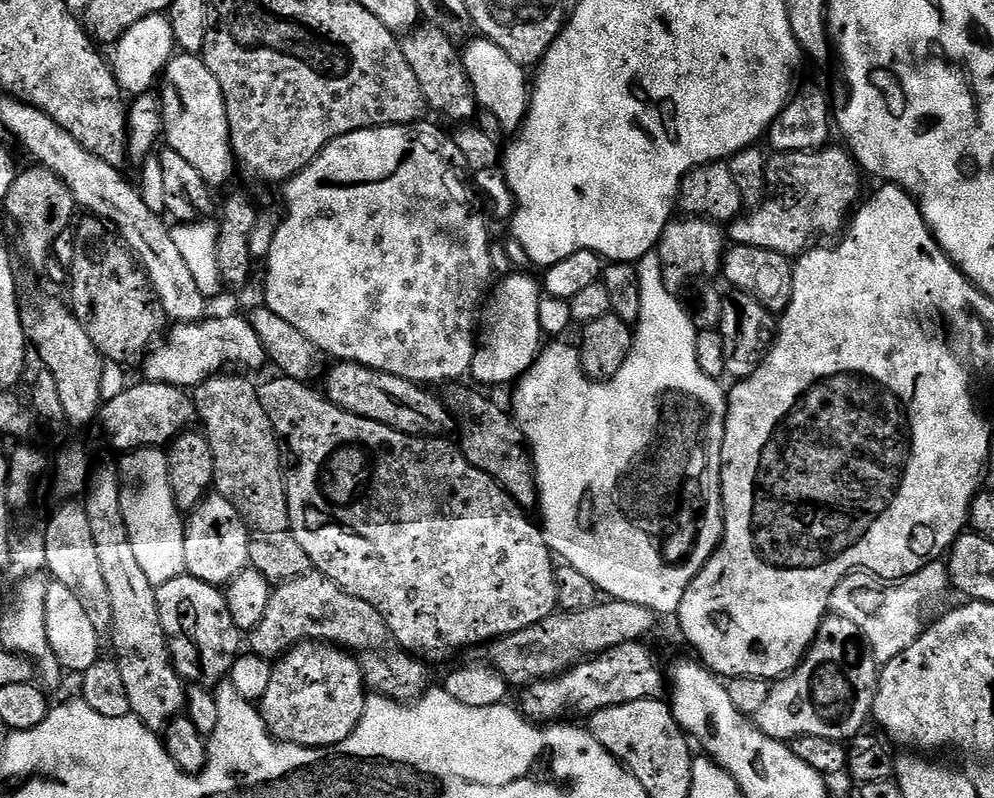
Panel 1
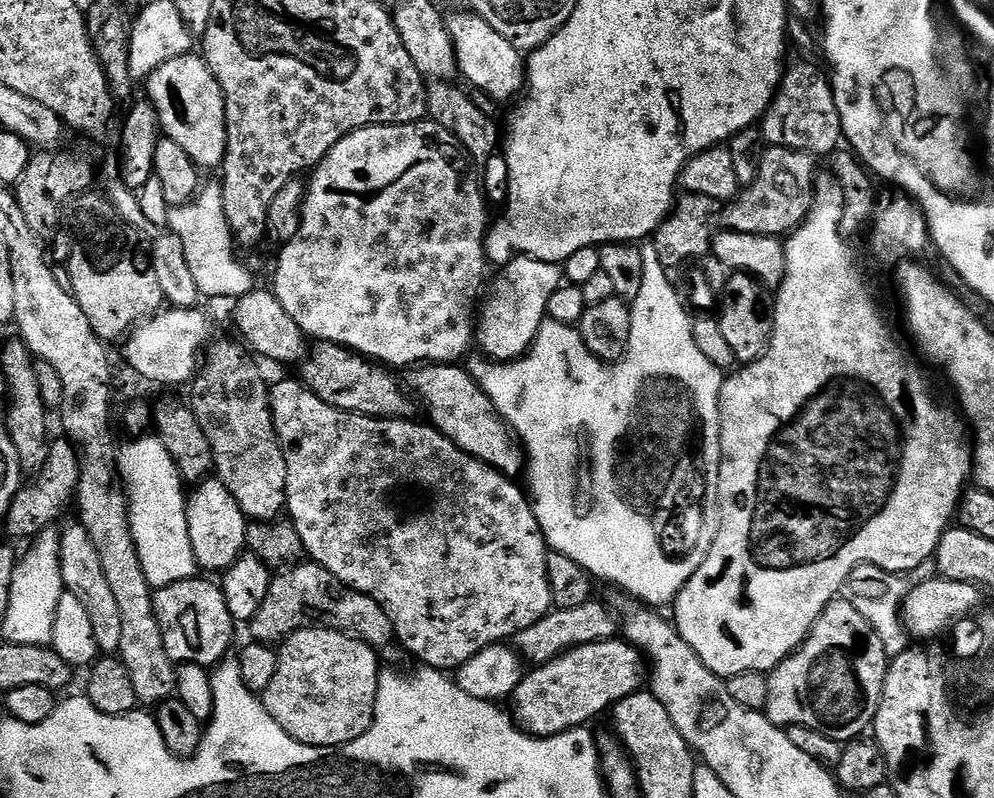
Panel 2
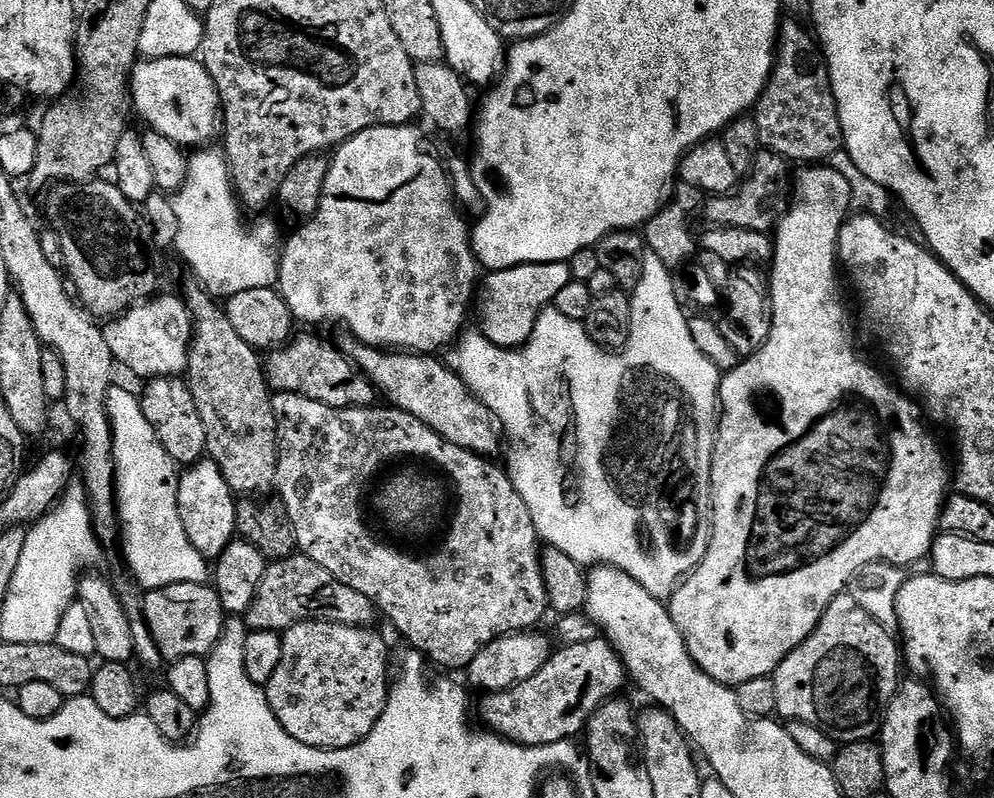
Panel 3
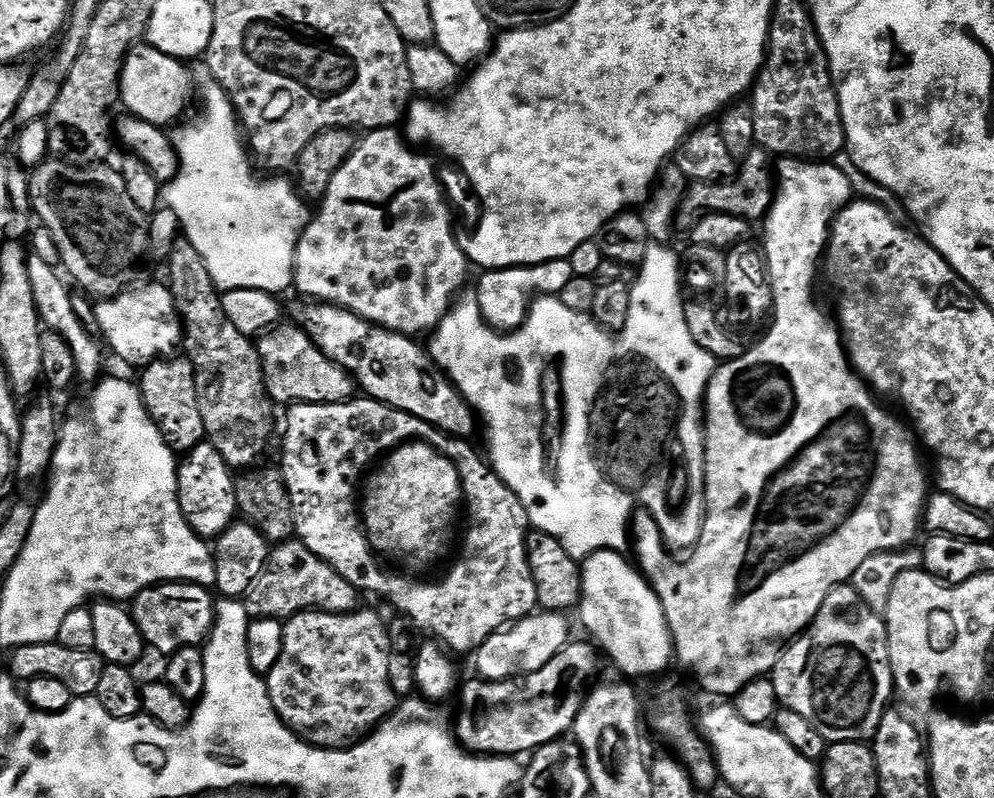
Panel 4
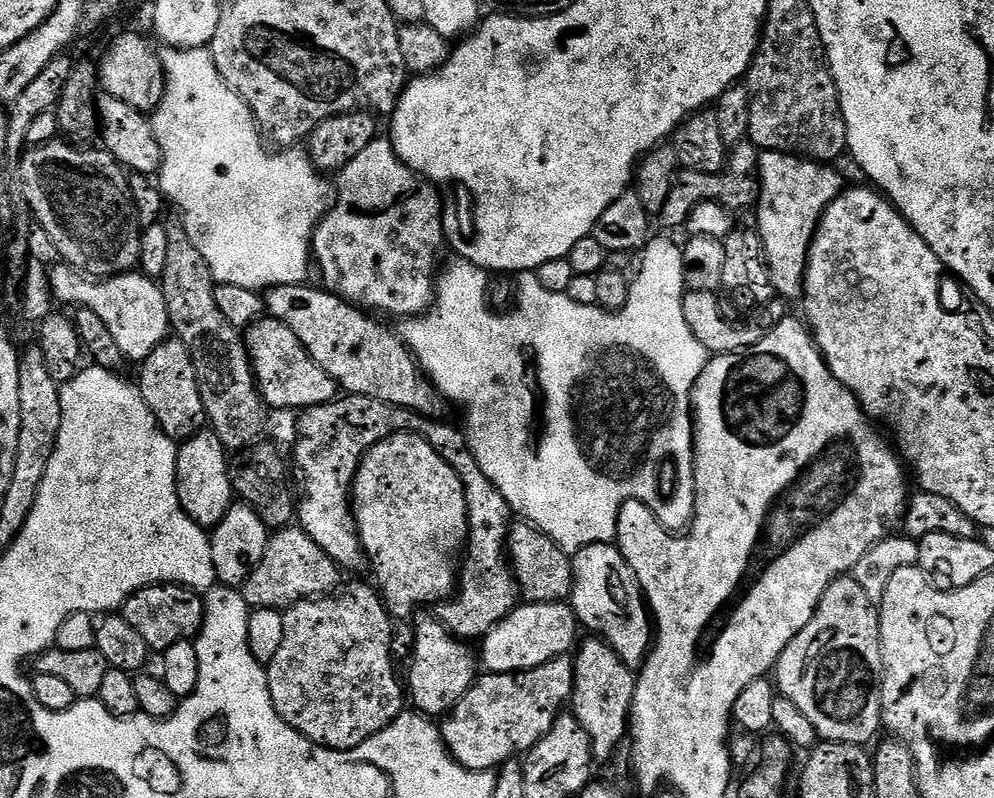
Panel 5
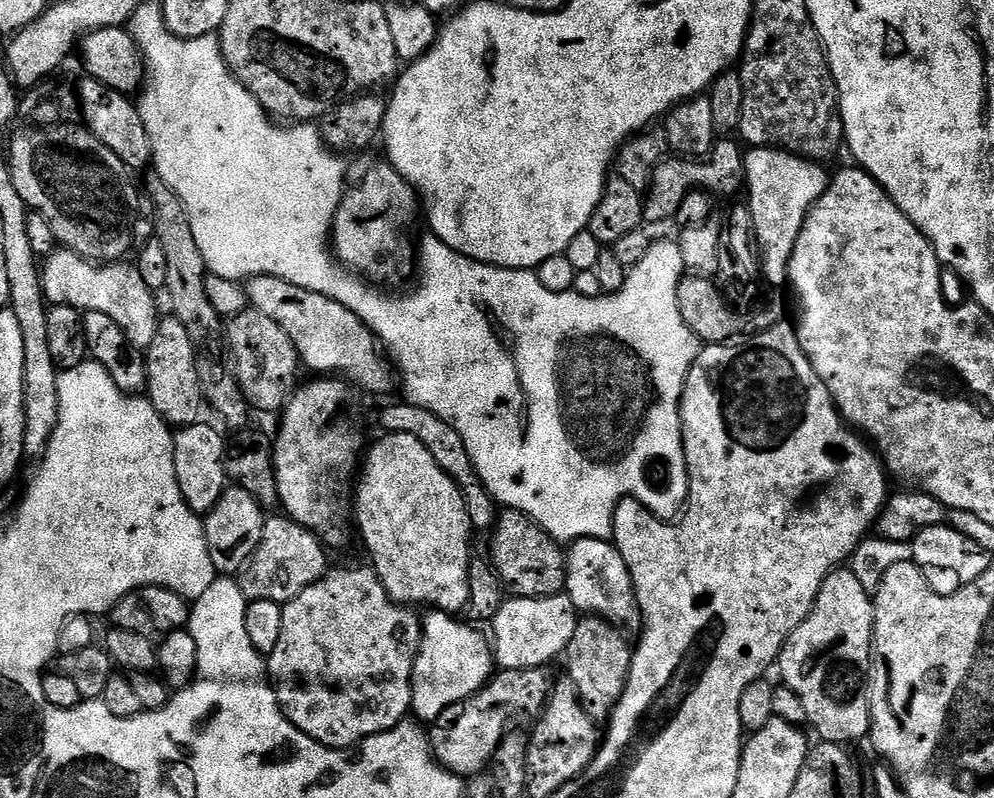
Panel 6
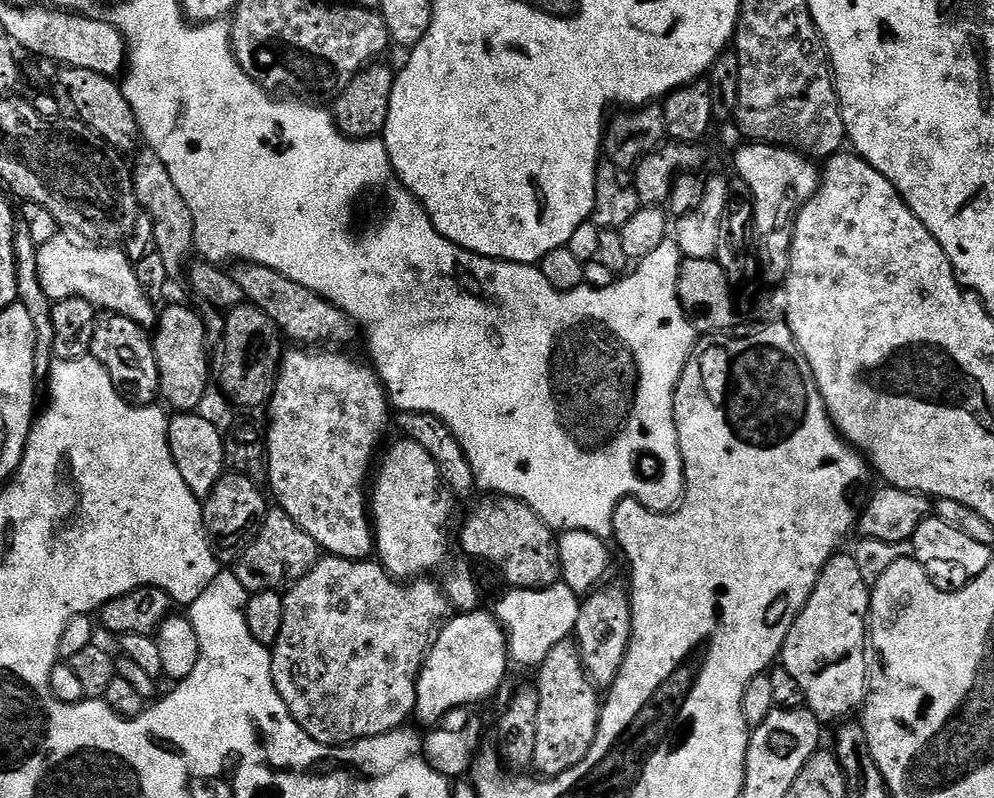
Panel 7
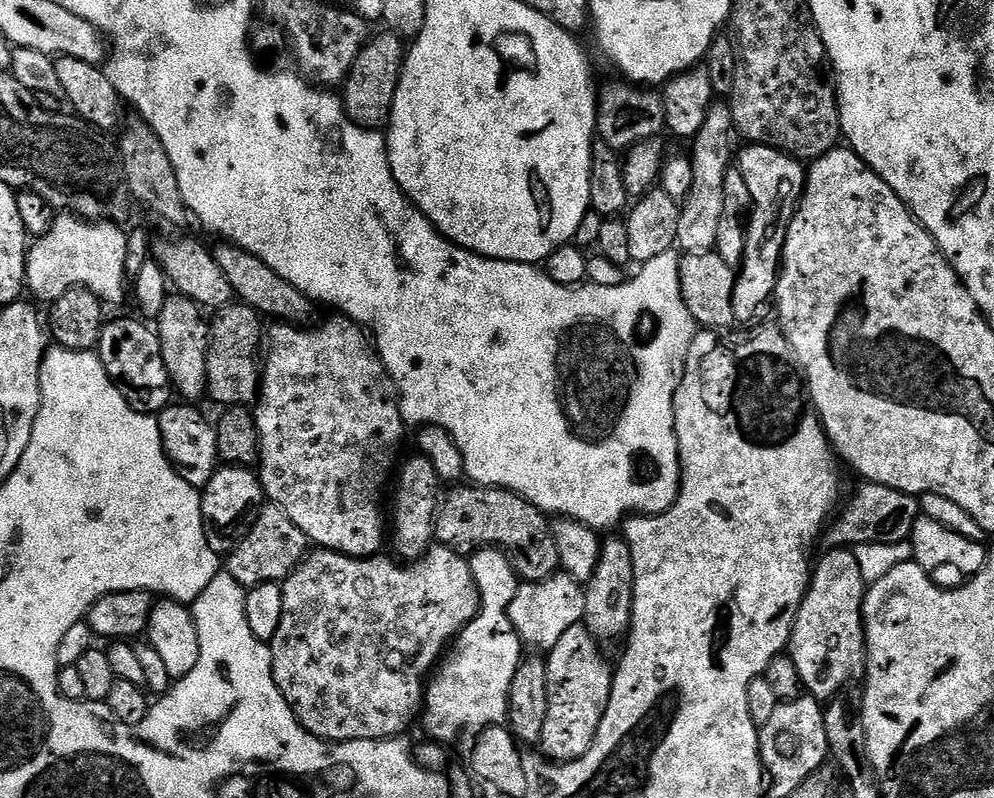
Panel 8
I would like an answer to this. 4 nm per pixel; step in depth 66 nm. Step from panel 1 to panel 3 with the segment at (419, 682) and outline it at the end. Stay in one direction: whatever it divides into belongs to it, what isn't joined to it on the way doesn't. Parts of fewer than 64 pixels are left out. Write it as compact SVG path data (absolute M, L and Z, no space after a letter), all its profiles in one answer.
M293 554L287 556L285 560L273 560L269 563L266 574L262 574L258 594L254 594L254 602L242 619L251 631L270 630L282 634L288 628L293 628L294 625L307 620L321 620L342 626L366 628L375 625L376 616L378 620L378 609L370 602L370 598L366 598L366 594L358 594L358 590L350 590L346 582L338 582L338 578L330 574L330 570L322 570L322 566L318 566L318 562L314 562L308 556Z

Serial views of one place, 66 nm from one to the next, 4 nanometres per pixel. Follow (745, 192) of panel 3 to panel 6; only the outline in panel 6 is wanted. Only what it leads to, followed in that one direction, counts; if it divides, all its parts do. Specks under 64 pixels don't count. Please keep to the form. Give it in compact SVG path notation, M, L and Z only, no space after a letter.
M720 138L717 139L715 148L707 158L666 158L655 168L651 186L645 195L644 222L658 224L666 220L671 221L678 214L678 206L682 206L684 199L697 190L709 194L721 192L724 196L734 195L746 184L745 155L745 149L735 139Z

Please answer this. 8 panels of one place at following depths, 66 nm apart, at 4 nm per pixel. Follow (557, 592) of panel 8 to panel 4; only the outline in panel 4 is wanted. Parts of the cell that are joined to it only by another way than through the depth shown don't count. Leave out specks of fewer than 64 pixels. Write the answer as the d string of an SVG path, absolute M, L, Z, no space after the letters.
M537 610L516 624L509 624L504 631L494 633L474 653L475 675L481 680L509 680L542 670L542 666L546 666L546 662L550 662L550 658L554 658L554 654L561 652L570 642L568 618L562 612Z

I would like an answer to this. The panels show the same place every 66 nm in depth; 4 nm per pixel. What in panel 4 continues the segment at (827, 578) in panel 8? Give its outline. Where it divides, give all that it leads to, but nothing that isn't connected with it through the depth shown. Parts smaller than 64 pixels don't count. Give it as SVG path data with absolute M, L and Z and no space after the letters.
M851 583L839 584L837 588L832 588L830 594L826 594L826 602L822 602L822 610L818 610L818 614L812 619L812 623L791 641L781 652L775 664L770 668L770 679L773 682L776 691L777 701L783 707L794 710L794 714L802 714L802 718L806 718L806 722L810 722L814 726L814 730L818 730L818 734L822 734L822 738L826 742L837 744L838 742L850 742L858 740L868 742L875 737L876 731L885 723L884 711L888 708L888 699L893 699L894 689L892 686L892 667L890 666L890 650L888 649L888 631L884 625L884 617L879 612L875 612L863 598L858 594L858 590L852 588Z

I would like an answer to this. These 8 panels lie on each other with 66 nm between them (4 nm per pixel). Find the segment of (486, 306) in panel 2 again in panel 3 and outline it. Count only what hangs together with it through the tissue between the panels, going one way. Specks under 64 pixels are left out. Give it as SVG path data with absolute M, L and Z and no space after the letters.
M567 261L519 264L504 271L487 273L485 277L476 292L476 328L500 348L521 347L533 332L540 313L555 301L559 290L573 279L571 265Z

